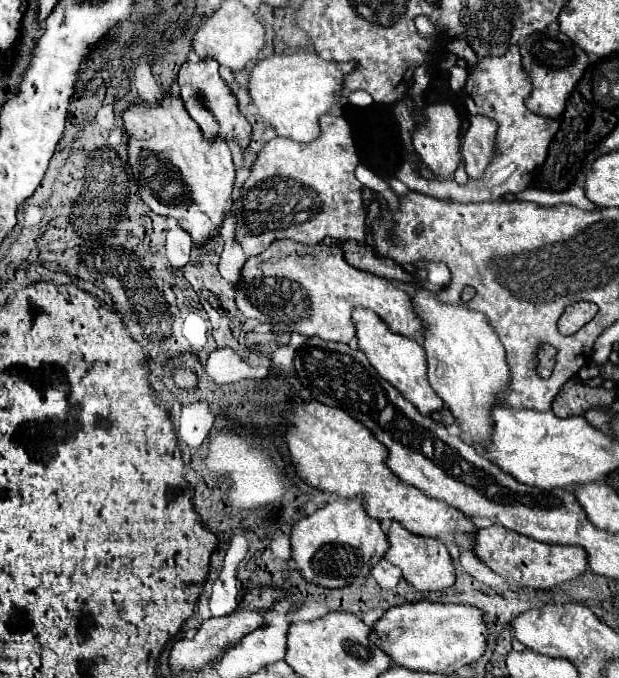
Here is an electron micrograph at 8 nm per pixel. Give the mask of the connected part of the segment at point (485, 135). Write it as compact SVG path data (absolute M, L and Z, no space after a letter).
M482 114L470 116L468 128L462 138L462 156L466 162L466 172L470 178L482 176L494 154L494 138L498 124Z

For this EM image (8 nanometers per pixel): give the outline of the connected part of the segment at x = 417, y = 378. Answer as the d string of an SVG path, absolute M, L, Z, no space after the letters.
M354 308L352 320L356 326L360 350L366 354L370 364L384 380L388 380L396 390L400 390L400 394L426 416L444 406L442 398L432 390L432 386L426 380L426 354L424 348L414 338L406 338L402 334L392 332L376 312L370 312L370 308Z

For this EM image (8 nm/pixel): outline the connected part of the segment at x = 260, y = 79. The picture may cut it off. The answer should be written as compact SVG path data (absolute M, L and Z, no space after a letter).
M314 52L274 54L256 62L248 72L248 96L256 114L268 122L278 136L310 142L320 134L318 118L330 112L334 94L342 90L344 74L352 72L354 64L326 62Z

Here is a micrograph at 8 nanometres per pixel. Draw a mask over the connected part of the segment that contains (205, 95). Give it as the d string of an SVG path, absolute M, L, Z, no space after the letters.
M202 58L200 62L184 62L178 72L180 82L180 96L184 100L184 106L188 114L194 118L194 122L202 128L206 138L212 138L214 134L220 134L222 138L236 138L240 148L248 146L250 140L250 124L244 116L240 116L236 108L236 98L232 96L230 88L218 74L218 62L214 58Z

